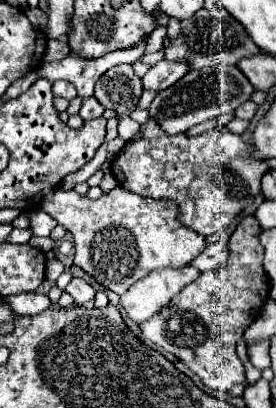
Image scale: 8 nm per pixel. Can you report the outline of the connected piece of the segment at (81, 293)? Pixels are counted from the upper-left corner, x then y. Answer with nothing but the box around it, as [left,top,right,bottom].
[65,278,95,304]

